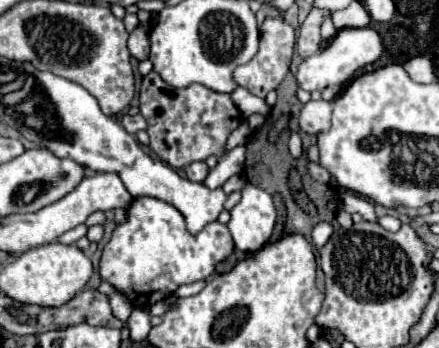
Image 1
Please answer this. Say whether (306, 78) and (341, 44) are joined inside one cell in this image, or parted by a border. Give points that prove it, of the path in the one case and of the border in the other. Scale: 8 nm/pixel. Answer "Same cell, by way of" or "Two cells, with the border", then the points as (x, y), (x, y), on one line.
Same cell, by way of (329, 67)

